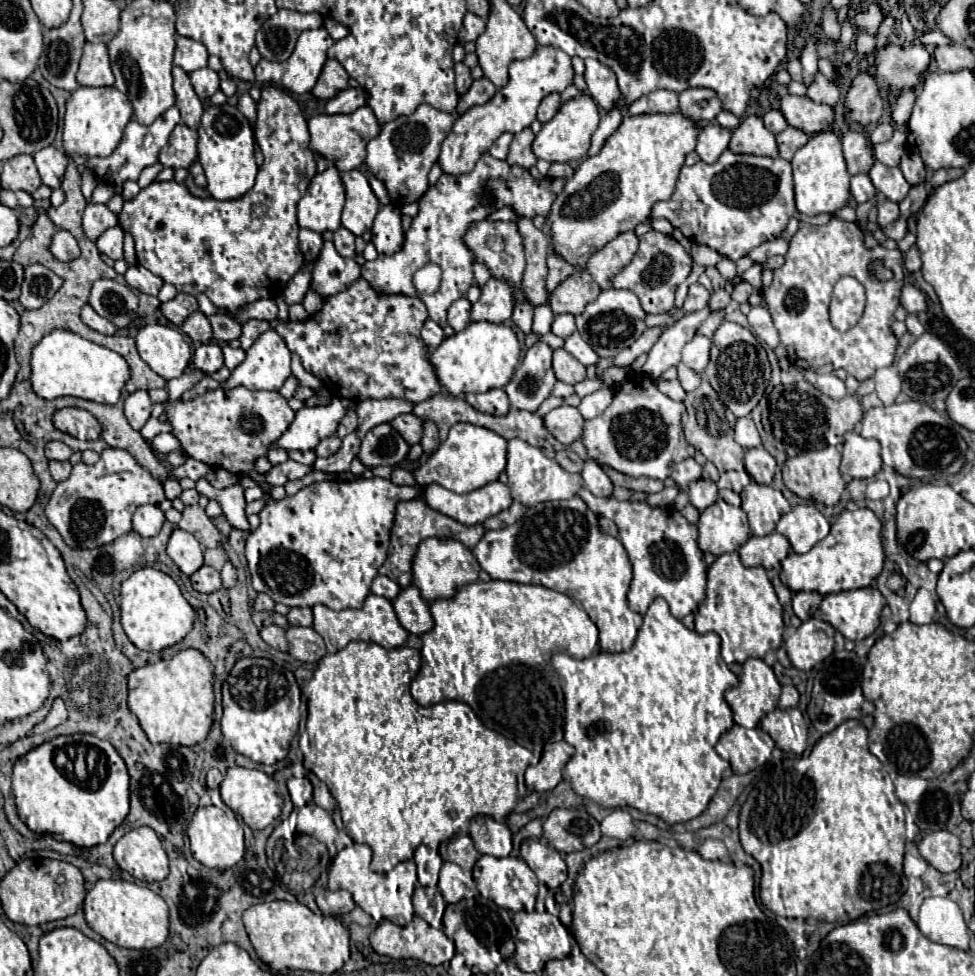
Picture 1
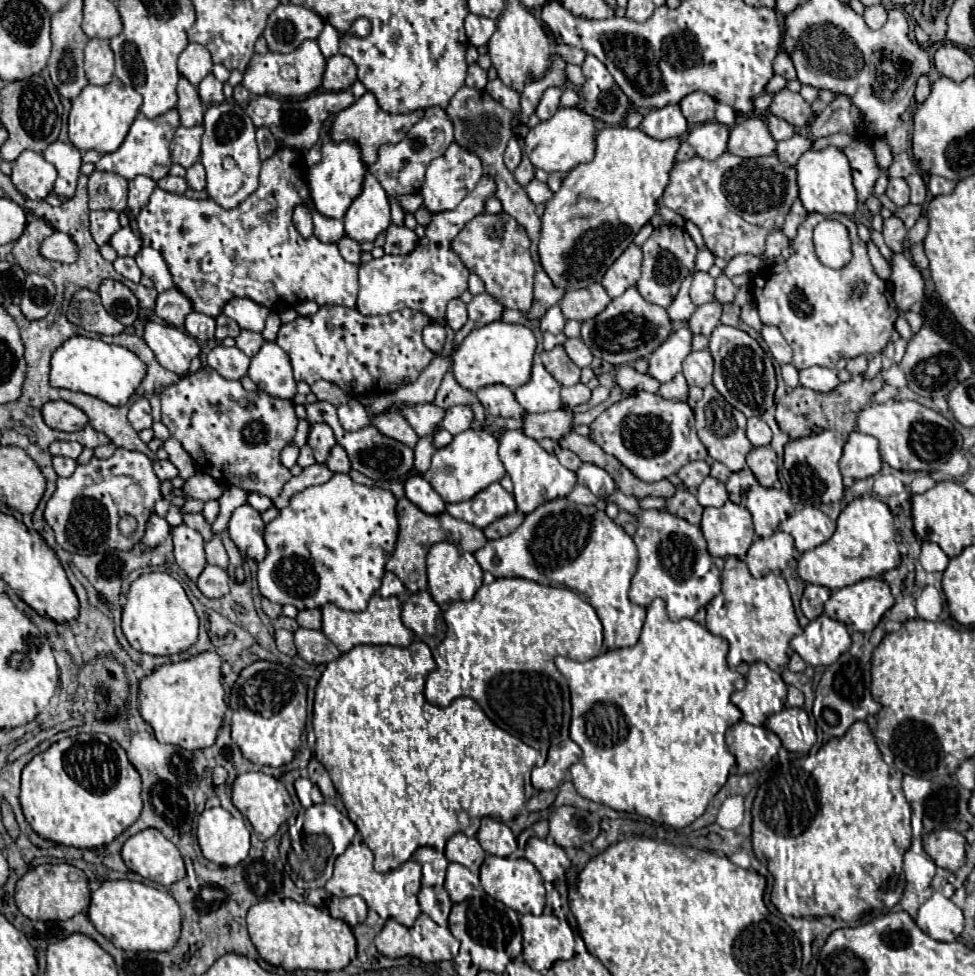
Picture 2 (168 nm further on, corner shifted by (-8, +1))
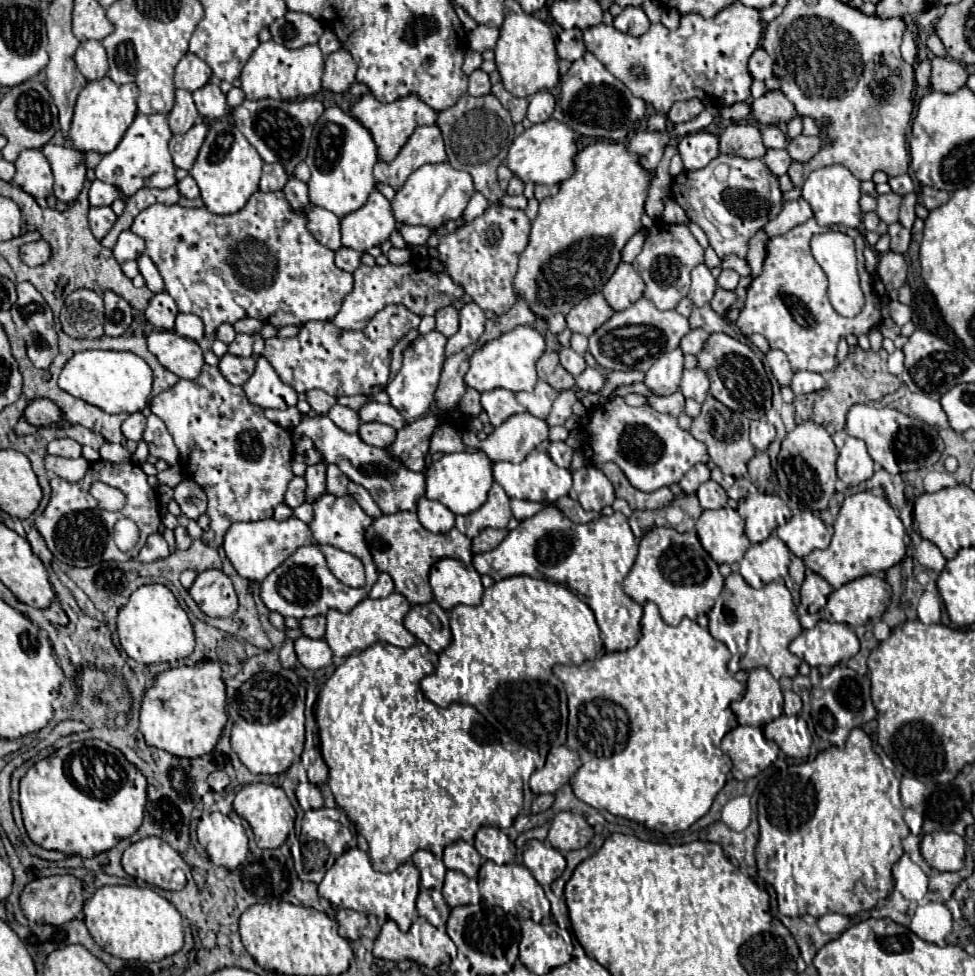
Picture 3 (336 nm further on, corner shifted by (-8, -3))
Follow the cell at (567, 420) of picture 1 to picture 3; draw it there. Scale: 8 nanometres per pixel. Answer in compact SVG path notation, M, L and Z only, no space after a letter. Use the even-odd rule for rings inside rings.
M531 413L511 415L503 425L484 441L480 441L472 431L465 431L462 436L464 445L481 448L491 461L523 461L541 441L549 439L549 425L545 419L535 419Z

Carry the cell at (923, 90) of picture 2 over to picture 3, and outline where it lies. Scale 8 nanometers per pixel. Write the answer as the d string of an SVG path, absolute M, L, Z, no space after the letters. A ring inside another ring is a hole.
M929 59L921 61L917 67L915 67L915 81L919 87L929 87L929 75L931 75L931 63Z

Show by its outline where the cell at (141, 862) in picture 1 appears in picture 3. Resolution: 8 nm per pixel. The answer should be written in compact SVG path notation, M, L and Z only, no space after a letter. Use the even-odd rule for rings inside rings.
M147 837L129 845L123 853L127 875L161 889L183 889L187 883L187 865L181 855L163 839Z

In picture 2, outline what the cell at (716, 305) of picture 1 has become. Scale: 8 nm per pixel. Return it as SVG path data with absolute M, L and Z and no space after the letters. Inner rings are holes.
M707 303L695 309L695 313L689 317L687 327L693 335L711 335L711 331L719 325L719 317L721 317L721 303Z

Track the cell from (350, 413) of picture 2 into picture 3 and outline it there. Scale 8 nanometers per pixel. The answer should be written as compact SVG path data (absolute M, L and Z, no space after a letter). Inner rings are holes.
M343 405L331 407L329 419L331 419L337 427L341 427L343 431L347 431L347 433L357 433L357 429L359 429L359 425L361 425L359 411L355 411L355 409L351 409L351 407L343 407Z

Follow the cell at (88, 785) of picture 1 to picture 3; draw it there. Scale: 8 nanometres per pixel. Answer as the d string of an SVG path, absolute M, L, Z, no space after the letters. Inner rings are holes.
M99 739L77 741L41 759L23 775L19 803L27 835L35 845L93 857L109 851L141 827L147 781L119 749Z

